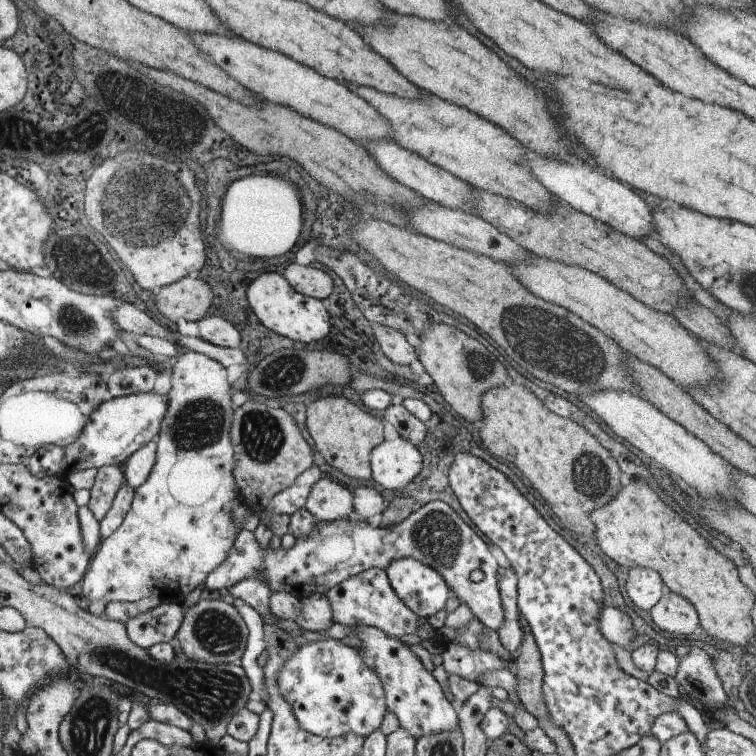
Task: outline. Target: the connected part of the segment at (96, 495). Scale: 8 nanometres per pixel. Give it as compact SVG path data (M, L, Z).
M105 465L97 470L87 508L99 522L111 511L115 497L119 495L120 488L125 482L125 474L118 465Z

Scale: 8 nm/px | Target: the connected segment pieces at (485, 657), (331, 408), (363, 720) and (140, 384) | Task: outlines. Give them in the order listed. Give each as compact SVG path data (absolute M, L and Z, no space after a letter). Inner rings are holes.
M454 640L444 645L444 652L441 655L444 670L448 675L456 674L477 683L480 676L484 676L488 670L508 669L510 664L510 661L504 662L502 658L492 653L470 650L464 644L458 644Z
M344 397L318 398L307 407L307 428L322 458L332 468L340 471L352 480L370 480L374 474L371 470L371 456L375 449L382 445L382 424L380 419L370 416L360 406L348 402Z
M338 639L308 641L308 644L299 646L298 650L288 658L284 668L278 672L276 684L284 700L290 702L300 728L319 737L334 738L348 735L348 732L354 732L358 736L368 736L380 728L386 714L387 697L384 696L384 687L380 684L378 676L368 668L356 647L347 646Z
M148 365L124 367L110 372L106 379L110 388L109 397L126 397L151 392L156 377L155 370Z

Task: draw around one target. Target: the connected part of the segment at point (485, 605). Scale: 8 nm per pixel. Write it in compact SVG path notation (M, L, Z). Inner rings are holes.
M433 501L410 514L406 521L388 528L372 528L366 521L357 516L348 519L337 519L336 521L318 521L315 532L306 539L297 539L296 544L289 550L280 547L273 550L269 546L264 547L256 541L255 534L248 530L240 531L236 538L236 545L230 551L230 555L219 567L208 576L205 581L208 590L219 590L226 593L234 584L240 580L254 575L262 575L271 591L285 591L292 593L298 598L311 596L313 593L325 594L333 587L351 579L352 576L360 575L362 572L372 568L386 571L397 559L414 557L415 560L423 561L436 569L451 590L456 594L460 604L466 604L472 613L485 627L494 631L500 630L503 624L503 601L500 598L500 587L498 584L498 562L488 550L488 544L454 512L454 510L443 501Z

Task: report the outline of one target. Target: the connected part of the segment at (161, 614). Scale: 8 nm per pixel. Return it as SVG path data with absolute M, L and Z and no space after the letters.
M160 603L151 612L146 612L124 622L131 641L148 650L158 643L169 643L183 624L182 606L175 603Z

